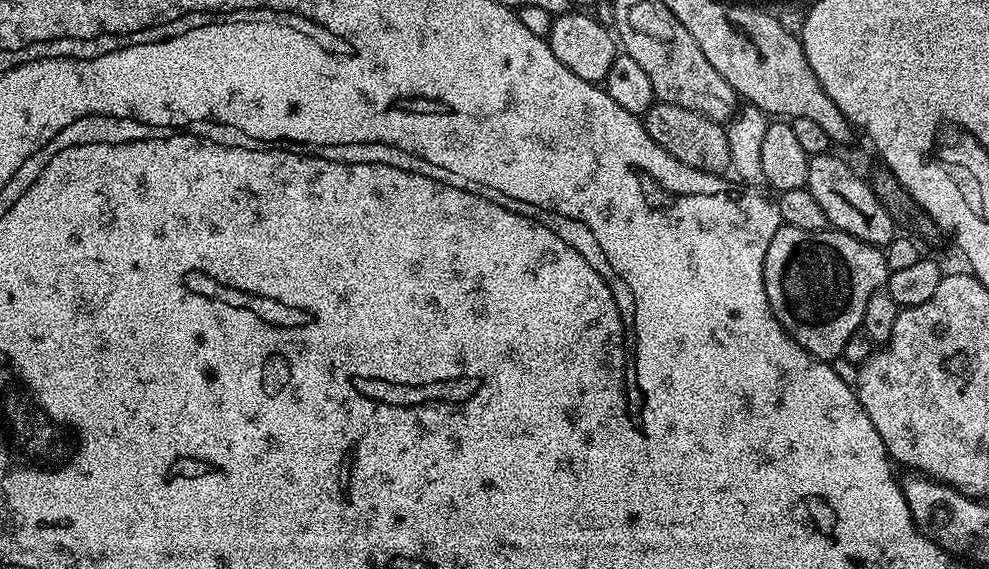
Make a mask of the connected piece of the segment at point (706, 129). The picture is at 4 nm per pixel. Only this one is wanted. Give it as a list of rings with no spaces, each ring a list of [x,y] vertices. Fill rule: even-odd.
[[[659,102],[653,104],[651,110],[642,119],[650,138],[654,138],[658,146],[662,146],[674,158],[678,158],[678,162],[694,170],[717,174],[727,173],[731,169],[730,142],[725,125],[698,114],[698,110],[686,110],[686,106]]]

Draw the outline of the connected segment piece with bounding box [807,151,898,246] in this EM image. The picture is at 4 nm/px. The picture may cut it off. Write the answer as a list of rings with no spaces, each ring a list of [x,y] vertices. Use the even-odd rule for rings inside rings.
[[[831,151],[808,161],[808,189],[825,212],[829,225],[837,232],[845,232],[867,244],[887,246],[898,229],[885,204],[874,194],[871,183],[863,180],[840,156]]]

